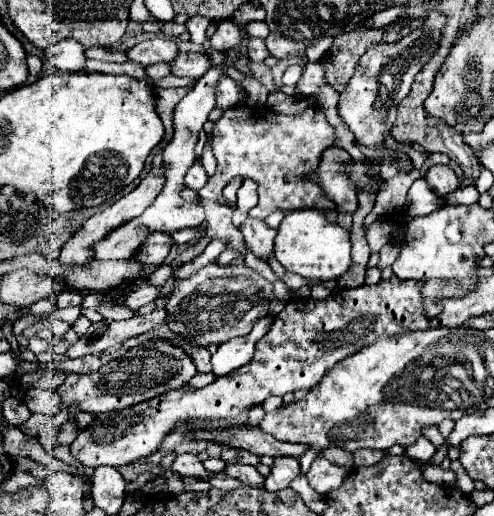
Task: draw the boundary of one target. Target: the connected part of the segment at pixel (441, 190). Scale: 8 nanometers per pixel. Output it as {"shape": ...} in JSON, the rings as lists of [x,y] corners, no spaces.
{"shape":[[[446,164],[432,166],[432,168],[426,172],[424,180],[430,184],[430,190],[432,190],[438,198],[442,198],[442,200],[446,200],[448,194],[452,194],[454,190],[458,190],[458,188],[462,186],[460,180],[458,180],[458,176],[456,176]]]}

